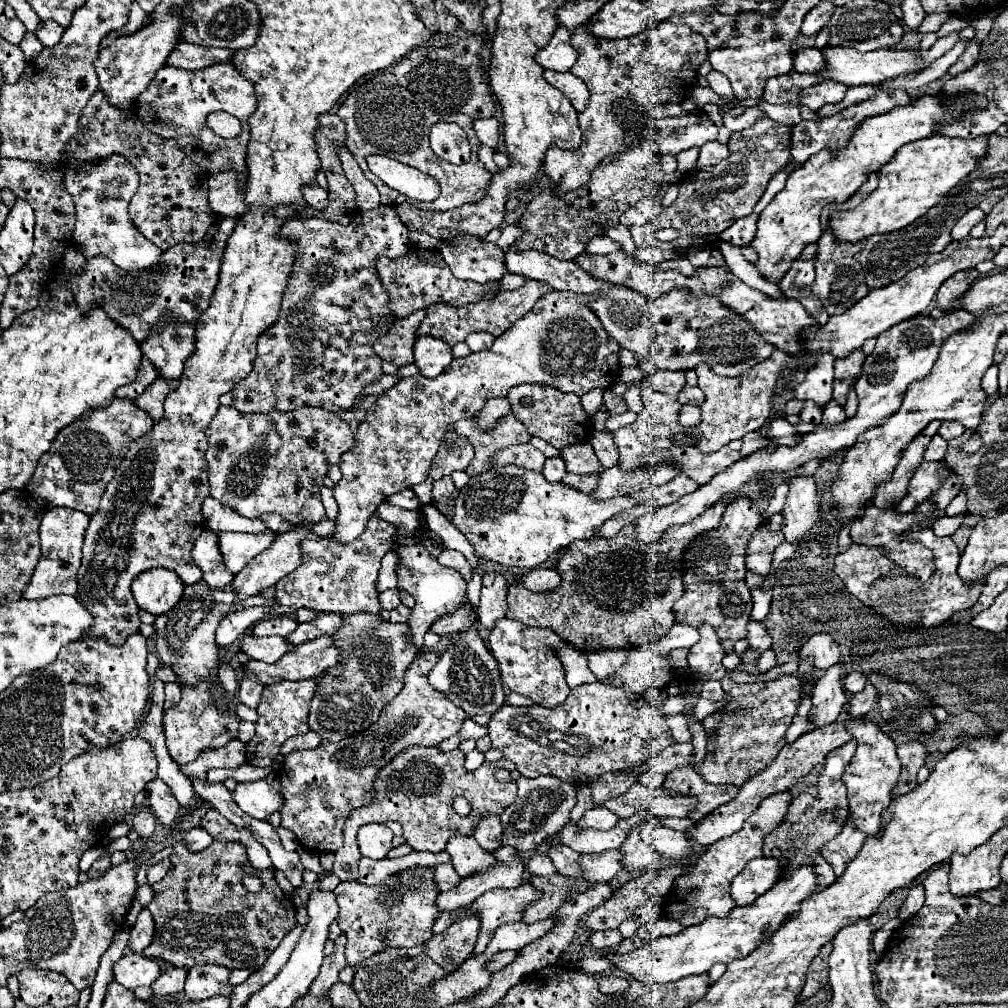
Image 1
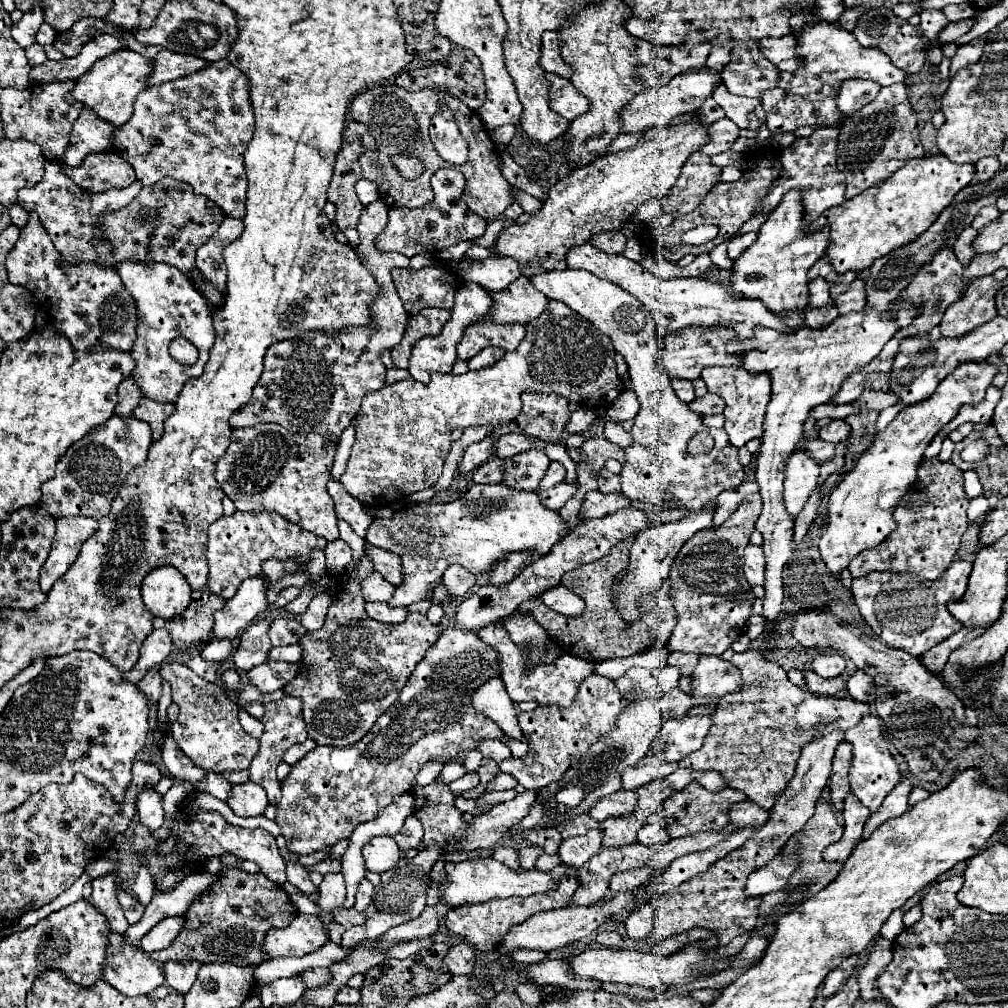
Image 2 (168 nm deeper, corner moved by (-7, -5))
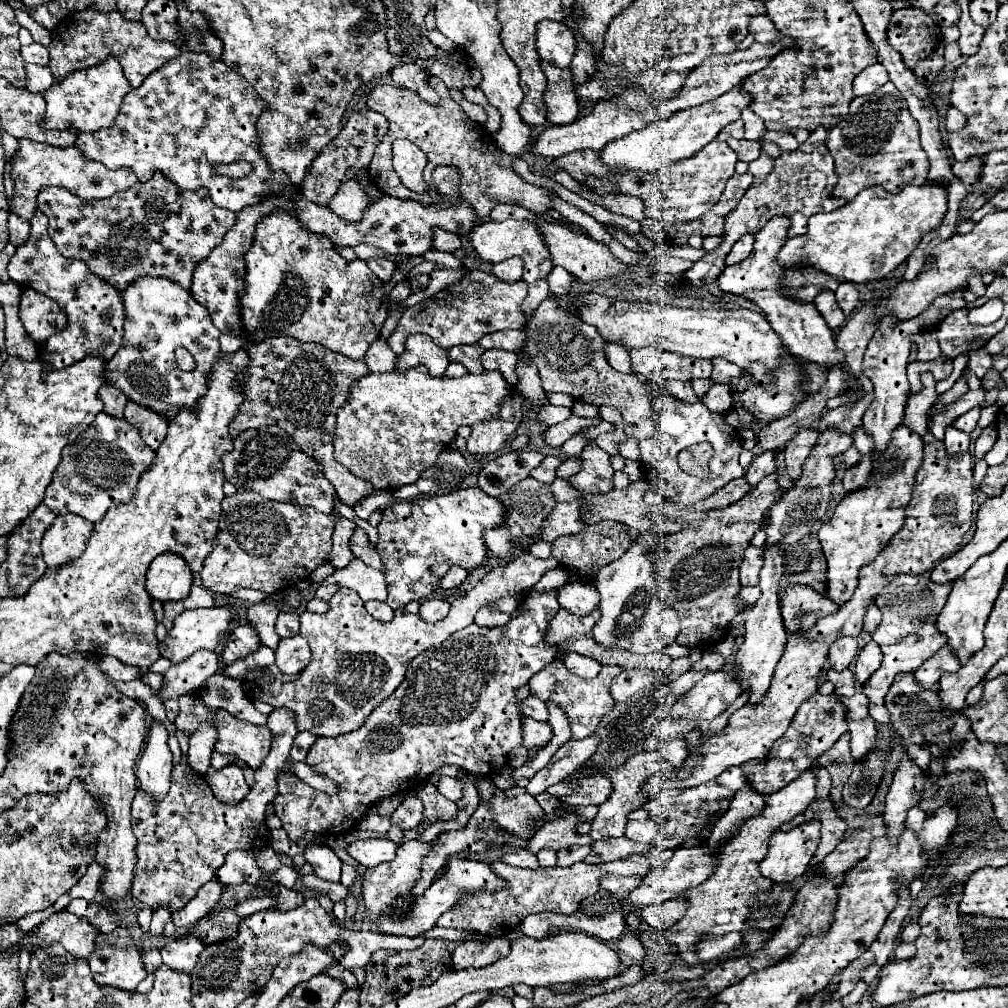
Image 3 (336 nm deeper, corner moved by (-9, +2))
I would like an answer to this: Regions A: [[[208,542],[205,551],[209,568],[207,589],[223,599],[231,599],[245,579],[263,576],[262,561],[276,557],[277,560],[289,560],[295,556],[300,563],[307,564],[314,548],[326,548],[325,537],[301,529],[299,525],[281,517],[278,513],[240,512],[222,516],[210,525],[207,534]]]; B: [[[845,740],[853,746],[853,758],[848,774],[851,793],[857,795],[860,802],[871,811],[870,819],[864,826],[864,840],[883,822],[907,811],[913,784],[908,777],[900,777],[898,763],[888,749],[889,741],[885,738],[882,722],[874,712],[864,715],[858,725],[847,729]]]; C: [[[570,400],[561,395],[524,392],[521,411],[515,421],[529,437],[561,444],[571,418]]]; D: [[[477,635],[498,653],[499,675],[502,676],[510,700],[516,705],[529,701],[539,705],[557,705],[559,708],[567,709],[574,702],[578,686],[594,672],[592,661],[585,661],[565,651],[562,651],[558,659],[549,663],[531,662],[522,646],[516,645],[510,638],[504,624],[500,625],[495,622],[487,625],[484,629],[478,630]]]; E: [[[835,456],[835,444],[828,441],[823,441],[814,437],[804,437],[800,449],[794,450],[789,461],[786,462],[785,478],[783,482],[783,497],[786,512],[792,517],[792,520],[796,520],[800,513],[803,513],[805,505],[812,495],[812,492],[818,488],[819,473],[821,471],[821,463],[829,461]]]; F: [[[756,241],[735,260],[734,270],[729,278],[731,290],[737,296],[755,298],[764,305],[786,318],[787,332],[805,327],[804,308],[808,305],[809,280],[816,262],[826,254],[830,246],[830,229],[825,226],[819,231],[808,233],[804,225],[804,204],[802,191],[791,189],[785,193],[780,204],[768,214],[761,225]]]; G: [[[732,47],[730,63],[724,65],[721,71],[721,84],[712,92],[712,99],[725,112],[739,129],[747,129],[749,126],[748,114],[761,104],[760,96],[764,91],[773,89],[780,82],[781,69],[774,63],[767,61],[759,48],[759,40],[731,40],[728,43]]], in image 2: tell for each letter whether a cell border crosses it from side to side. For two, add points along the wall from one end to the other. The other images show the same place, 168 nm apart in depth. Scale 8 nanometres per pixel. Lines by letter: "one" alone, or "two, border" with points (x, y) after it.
A: one
B: two, border (901, 777), (877, 809), (871, 813)
C: one
D: one
E: two, border (799, 449), (803, 450), (819, 465)
F: one
G: two, border (722, 81), (734, 94), (758, 98)

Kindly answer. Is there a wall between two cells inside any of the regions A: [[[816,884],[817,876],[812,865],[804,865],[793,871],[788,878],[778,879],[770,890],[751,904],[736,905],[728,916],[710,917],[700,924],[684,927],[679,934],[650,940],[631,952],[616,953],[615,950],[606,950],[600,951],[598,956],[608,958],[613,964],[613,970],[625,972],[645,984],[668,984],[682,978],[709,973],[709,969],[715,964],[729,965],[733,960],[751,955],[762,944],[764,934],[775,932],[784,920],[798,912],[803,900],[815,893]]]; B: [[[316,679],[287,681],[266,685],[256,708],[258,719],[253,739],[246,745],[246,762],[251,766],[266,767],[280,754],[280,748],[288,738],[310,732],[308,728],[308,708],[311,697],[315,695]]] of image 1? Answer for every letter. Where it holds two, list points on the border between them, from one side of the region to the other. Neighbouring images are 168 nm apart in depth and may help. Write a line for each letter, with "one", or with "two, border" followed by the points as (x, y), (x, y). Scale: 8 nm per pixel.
A: one
B: one

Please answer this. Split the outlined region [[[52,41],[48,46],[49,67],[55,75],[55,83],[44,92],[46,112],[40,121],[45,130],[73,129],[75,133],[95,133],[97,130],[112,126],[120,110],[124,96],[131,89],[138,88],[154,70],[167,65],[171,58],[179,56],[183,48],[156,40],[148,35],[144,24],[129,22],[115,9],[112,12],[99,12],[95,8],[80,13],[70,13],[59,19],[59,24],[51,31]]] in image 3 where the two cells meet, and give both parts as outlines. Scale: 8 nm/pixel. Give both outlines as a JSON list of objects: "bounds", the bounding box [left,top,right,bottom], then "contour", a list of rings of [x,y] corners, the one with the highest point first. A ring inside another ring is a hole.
[{"bounds":[48,8,183,89],"contour":[[[95,8],[80,13],[70,13],[59,19],[59,24],[51,31],[52,41],[48,46],[49,67],[55,75],[55,83],[63,82],[72,72],[92,68],[110,57],[116,57],[131,89],[138,88],[154,70],[167,65],[171,58],[179,56],[183,48],[156,40],[148,35],[144,24],[129,22],[115,9],[112,12],[99,12]]]},{"bounds":[40,57,130,133],"contour":[[[110,57],[102,64],[69,74],[63,82],[54,83],[44,92],[46,112],[40,121],[45,130],[73,129],[75,133],[95,133],[112,126],[120,110],[124,96],[130,92],[128,79],[116,57]]]}]

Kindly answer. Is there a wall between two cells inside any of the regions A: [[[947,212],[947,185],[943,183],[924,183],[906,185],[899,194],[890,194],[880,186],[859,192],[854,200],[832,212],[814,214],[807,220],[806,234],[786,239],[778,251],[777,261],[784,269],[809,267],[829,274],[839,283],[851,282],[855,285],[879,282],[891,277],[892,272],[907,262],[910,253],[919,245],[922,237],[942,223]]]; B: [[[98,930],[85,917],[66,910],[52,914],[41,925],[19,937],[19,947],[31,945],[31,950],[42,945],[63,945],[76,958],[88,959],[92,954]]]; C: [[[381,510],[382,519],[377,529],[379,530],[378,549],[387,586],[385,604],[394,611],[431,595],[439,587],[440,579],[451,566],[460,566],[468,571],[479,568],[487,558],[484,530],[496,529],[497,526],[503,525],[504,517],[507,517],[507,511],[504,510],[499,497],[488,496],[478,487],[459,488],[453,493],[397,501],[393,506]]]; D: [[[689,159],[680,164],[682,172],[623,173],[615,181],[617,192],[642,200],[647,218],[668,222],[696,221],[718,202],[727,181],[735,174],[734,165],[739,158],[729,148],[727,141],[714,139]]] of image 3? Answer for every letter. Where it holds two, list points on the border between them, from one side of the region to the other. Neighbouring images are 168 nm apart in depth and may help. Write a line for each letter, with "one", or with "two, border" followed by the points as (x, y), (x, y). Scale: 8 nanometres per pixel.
A: one
B: one
C: one
D: one

